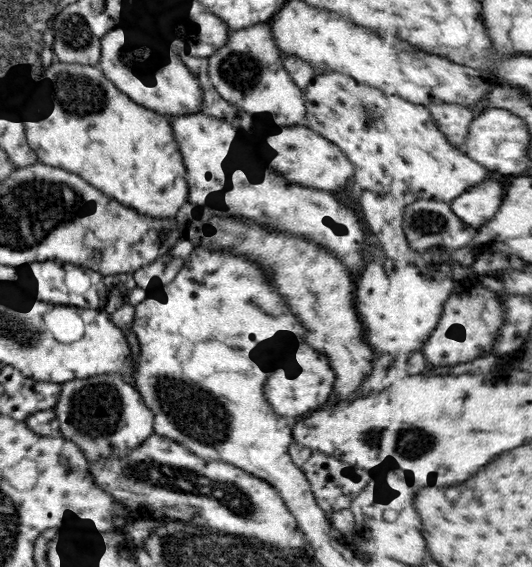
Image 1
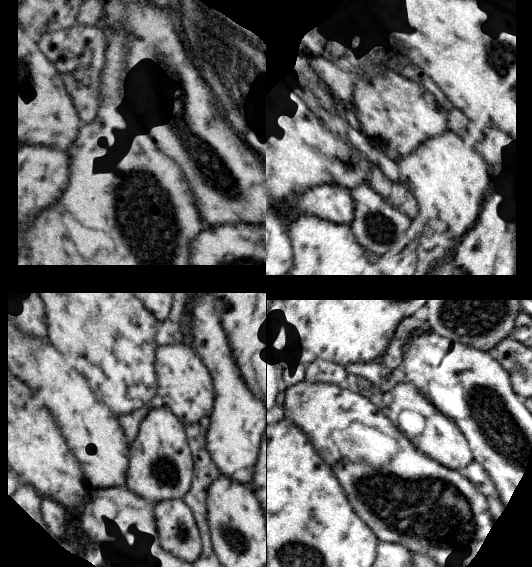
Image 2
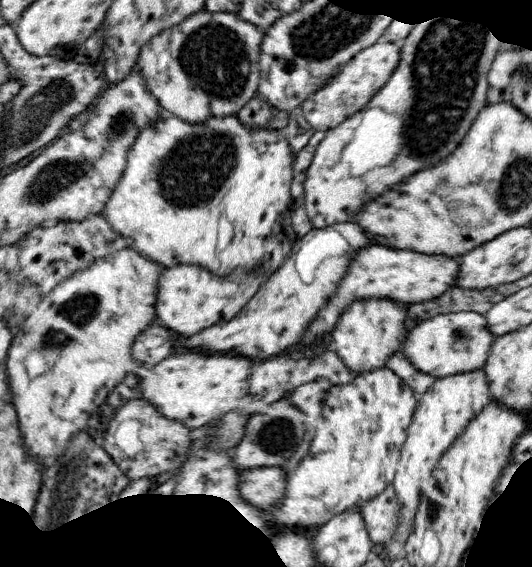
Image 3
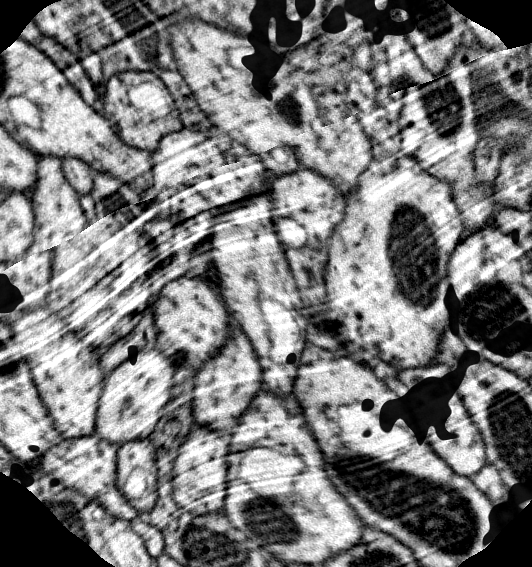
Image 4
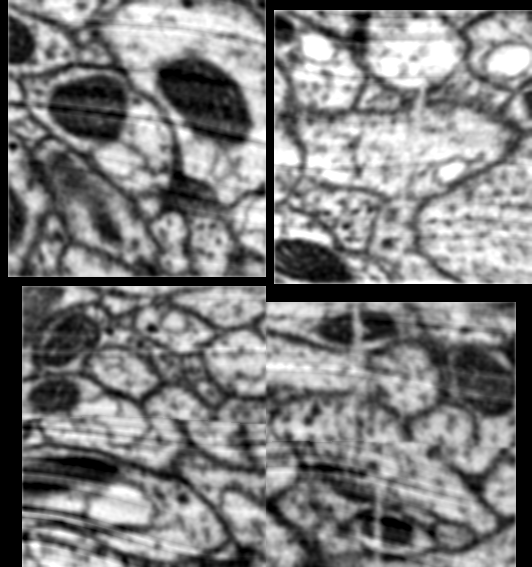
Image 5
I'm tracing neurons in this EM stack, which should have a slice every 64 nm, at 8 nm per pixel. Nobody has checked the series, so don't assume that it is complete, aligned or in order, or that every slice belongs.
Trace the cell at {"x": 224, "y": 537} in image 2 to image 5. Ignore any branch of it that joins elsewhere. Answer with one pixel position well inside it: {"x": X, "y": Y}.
{"x": 115, "y": 369}

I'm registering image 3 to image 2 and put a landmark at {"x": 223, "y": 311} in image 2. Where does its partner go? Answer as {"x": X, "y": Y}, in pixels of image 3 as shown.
{"x": 287, "y": 334}

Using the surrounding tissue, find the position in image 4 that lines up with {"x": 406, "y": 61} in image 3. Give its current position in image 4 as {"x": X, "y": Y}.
{"x": 449, "y": 476}

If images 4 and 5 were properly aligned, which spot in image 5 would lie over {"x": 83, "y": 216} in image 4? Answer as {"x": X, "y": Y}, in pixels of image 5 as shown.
{"x": 421, "y": 507}

